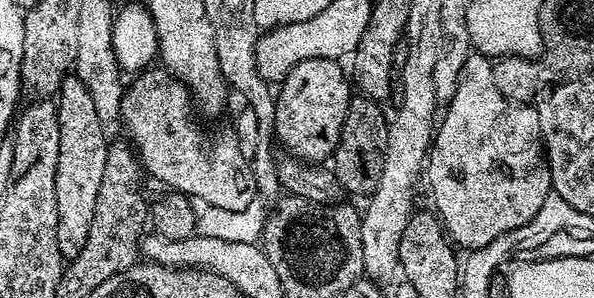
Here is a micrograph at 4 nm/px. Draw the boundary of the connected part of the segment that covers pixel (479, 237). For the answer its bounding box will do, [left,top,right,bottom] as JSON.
[424,52,552,250]

